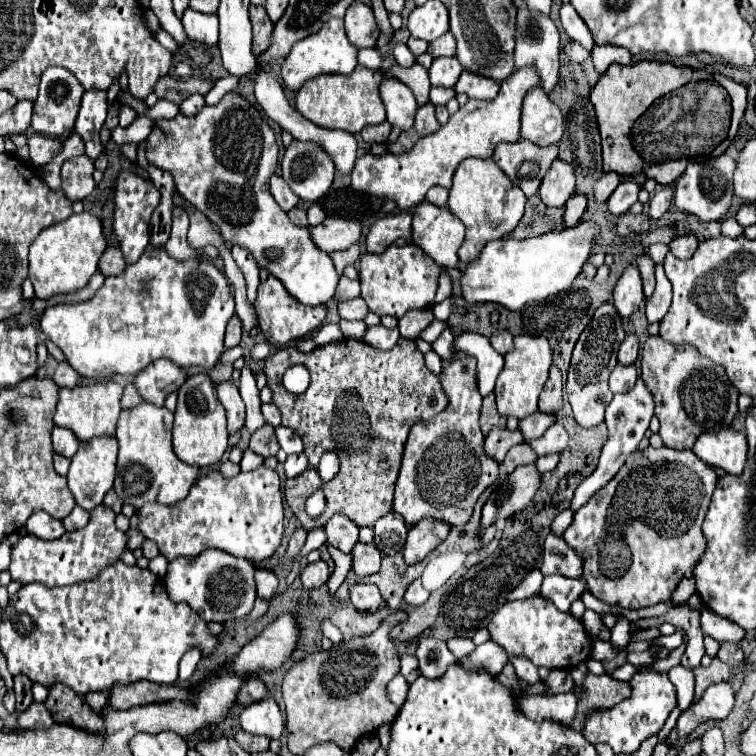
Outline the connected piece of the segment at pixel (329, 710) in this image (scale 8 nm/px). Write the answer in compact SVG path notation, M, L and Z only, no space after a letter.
M395 611L373 633L345 639L329 651L321 649L291 665L281 691L287 709L287 741L295 755L303 755L321 741L341 741L341 749L351 751L363 735L395 719L399 709L387 697L387 683L399 673L399 651L389 631L405 619L405 611Z

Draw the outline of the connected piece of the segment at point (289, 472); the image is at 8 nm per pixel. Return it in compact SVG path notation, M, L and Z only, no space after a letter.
M303 453L287 455L287 459L285 459L285 475L287 477L297 477L307 469L307 465L309 463L307 463L307 457Z

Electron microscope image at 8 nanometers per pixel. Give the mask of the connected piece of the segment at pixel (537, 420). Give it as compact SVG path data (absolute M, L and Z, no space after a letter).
M537 411L537 413L521 419L519 421L519 429L525 435L525 441L531 441L535 437L541 437L545 433L545 429L549 429L555 423L555 419L557 419L555 413L541 413L541 411Z

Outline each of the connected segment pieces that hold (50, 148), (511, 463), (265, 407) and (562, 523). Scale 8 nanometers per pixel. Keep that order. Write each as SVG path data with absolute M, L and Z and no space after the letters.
M33 133L29 139L27 139L27 145L29 145L29 153L31 153L31 161L35 167L43 167L51 161L51 157L55 153L59 153L61 149L61 141L59 139L53 139L53 137L45 137L45 135L39 135L39 133Z
M521 443L521 445L513 445L509 449L509 453L507 453L505 461L503 461L503 467L511 473L511 471L515 471L515 467L519 467L519 465L523 465L527 461L535 461L535 459L537 459L537 455L529 447L529 443Z
M263 403L263 405L261 405L261 411L263 411L263 415L265 415L265 421L271 423L273 427L277 427L277 425L281 423L281 413L279 413L279 409L274 403Z
M565 509L555 521L553 521L553 527L551 527L551 531L555 533L555 535L563 535L565 533L565 529L569 527L569 523L573 521L573 509Z

